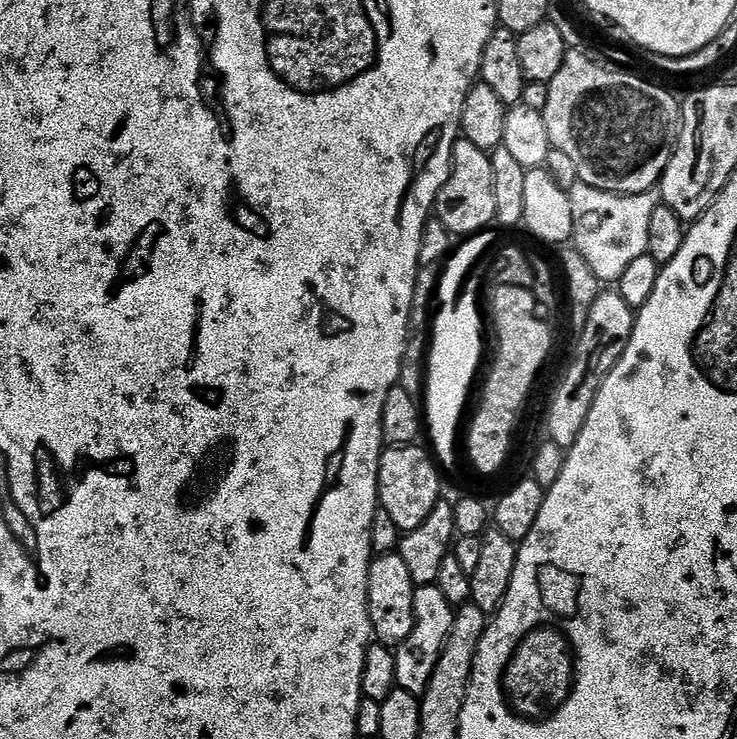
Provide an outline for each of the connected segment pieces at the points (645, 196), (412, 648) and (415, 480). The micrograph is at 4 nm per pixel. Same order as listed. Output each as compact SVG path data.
M578 183L567 189L567 194L574 214L574 247L590 262L590 268L601 282L618 282L626 274L626 268L648 251L650 218L654 218L654 210L661 203L659 191L623 196Z
M422 584L417 587L414 594L414 630L410 630L410 638L406 638L395 649L398 688L414 694L417 698L423 696L426 686L430 686L434 666L438 666L438 658L446 646L446 638L455 617L454 606L446 602L442 590L435 584Z
M388 446L380 456L379 507L384 508L386 514L390 514L390 518L394 518L394 524L400 528L401 533L422 526L422 522L426 522L426 518L430 515L430 510L434 510L434 506L442 499L441 469L430 455L429 449L420 447L394 448Z

